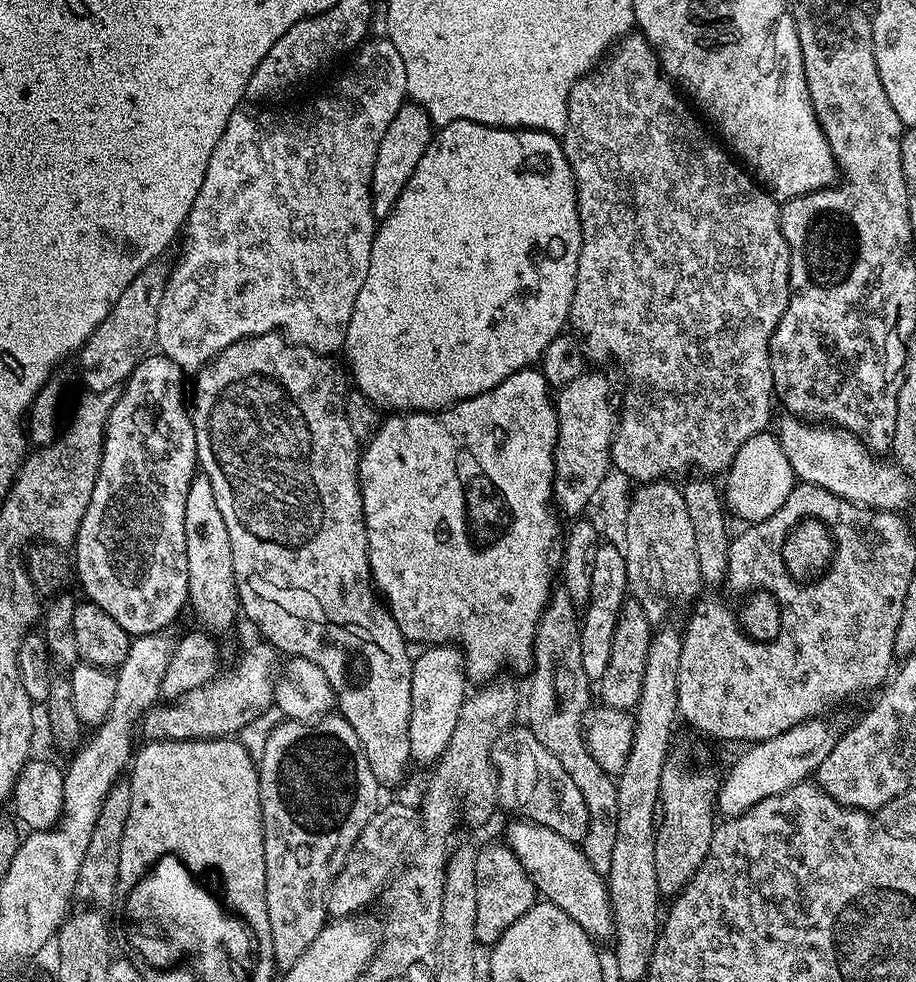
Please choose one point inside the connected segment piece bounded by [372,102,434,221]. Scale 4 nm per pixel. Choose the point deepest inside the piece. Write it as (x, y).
(406, 138)

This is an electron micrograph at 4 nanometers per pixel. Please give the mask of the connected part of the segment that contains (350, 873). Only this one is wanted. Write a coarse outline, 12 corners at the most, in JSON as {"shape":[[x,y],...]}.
{"shape":[[385,803],[328,892],[331,919],[368,905],[419,843],[419,811]]}

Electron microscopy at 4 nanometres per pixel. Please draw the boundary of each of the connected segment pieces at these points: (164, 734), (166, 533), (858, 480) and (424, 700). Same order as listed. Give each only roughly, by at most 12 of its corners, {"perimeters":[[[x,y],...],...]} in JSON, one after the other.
{"perimeters":[[[273,645],[160,702],[153,740],[232,738],[273,705]],[[180,367],[119,389],[74,576],[129,637],[188,604]],[[784,414],[774,435],[797,481],[868,508],[892,472],[845,428]],[[459,647],[412,661],[410,750],[435,765],[466,699]]]}

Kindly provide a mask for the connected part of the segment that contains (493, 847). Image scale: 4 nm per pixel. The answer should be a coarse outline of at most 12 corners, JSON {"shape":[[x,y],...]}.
{"shape":[[507,843],[476,853],[476,939],[491,946],[537,903]]}

